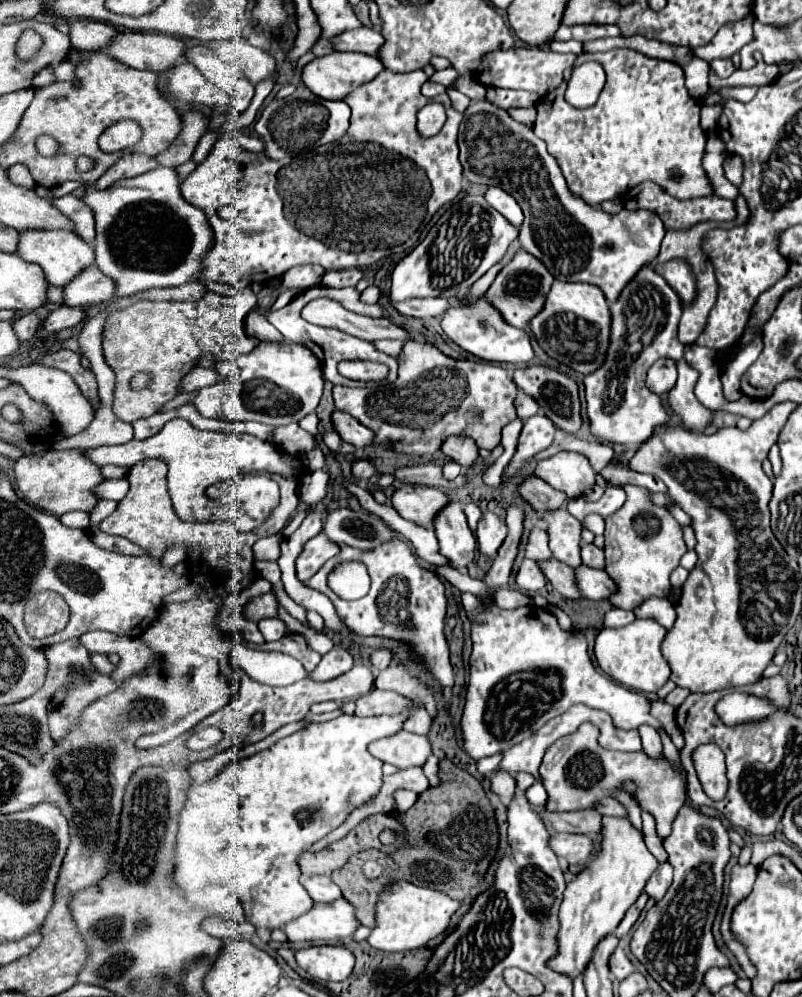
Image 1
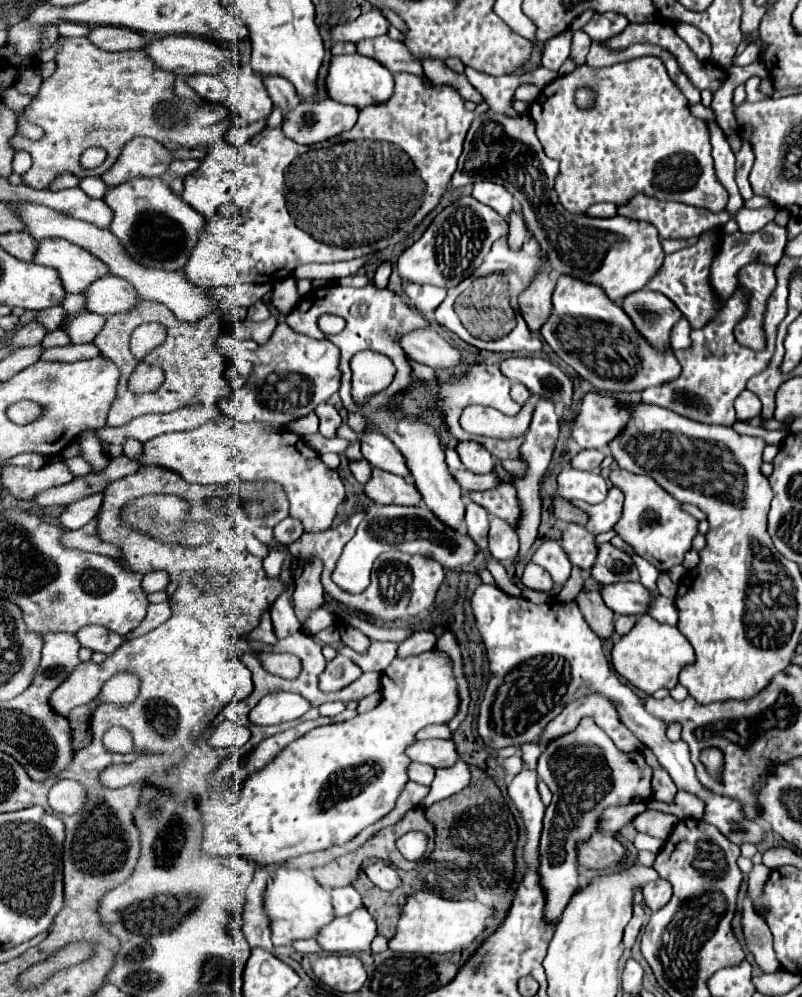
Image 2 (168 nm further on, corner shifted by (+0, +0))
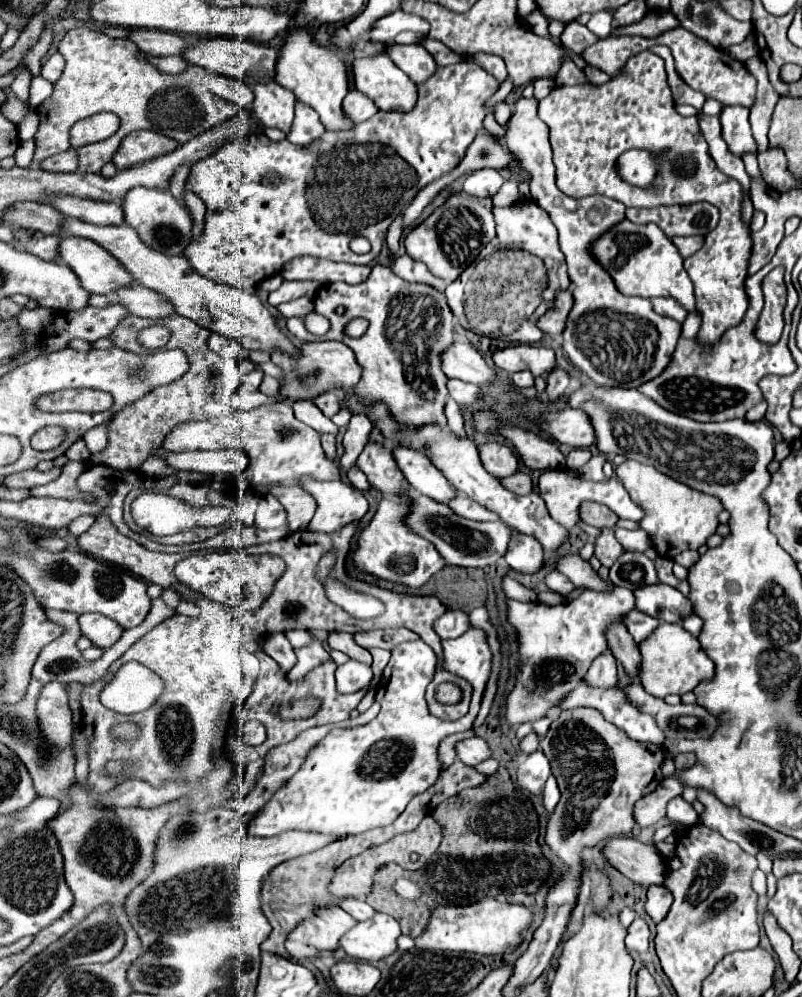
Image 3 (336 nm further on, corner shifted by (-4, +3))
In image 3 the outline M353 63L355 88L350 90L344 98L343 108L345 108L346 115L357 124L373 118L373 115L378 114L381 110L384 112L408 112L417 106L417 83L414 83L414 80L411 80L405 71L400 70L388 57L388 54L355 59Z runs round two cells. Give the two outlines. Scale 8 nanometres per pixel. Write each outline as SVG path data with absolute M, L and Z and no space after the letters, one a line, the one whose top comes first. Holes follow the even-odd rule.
M388 54L355 59L353 78L357 91L363 91L384 112L408 112L417 106L418 87L405 71L400 70Z
M356 88L350 90L344 98L343 108L345 108L346 115L357 124L373 118L373 115L381 111L369 95L365 95L363 91L357 91Z

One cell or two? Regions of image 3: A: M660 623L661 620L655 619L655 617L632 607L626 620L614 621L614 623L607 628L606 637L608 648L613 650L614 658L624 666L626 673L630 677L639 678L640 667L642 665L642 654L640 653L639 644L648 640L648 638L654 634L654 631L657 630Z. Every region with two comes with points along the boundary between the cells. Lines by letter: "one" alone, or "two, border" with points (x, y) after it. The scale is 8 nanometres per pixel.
A: two, border (624, 621), (623, 624), (627, 632), (638, 644)

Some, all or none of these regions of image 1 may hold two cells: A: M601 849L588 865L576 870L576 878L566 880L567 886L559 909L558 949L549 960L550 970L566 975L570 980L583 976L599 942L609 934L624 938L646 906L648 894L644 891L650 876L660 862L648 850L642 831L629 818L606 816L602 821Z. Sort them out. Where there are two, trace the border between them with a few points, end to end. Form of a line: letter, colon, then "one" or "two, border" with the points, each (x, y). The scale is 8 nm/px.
A: two, border (643, 890), (625, 912), (614, 932)

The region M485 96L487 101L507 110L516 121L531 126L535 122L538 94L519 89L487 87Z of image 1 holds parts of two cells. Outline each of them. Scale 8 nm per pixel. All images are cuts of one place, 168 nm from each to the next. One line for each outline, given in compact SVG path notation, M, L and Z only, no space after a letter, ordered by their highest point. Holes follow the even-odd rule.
M487 87L487 101L493 102L495 105L501 106L505 110L519 108L534 108L539 99L536 93L527 92L519 89L506 89Z
M513 107L513 109L509 109L508 112L518 122L523 122L528 125L533 125L537 116L536 108L519 108Z

